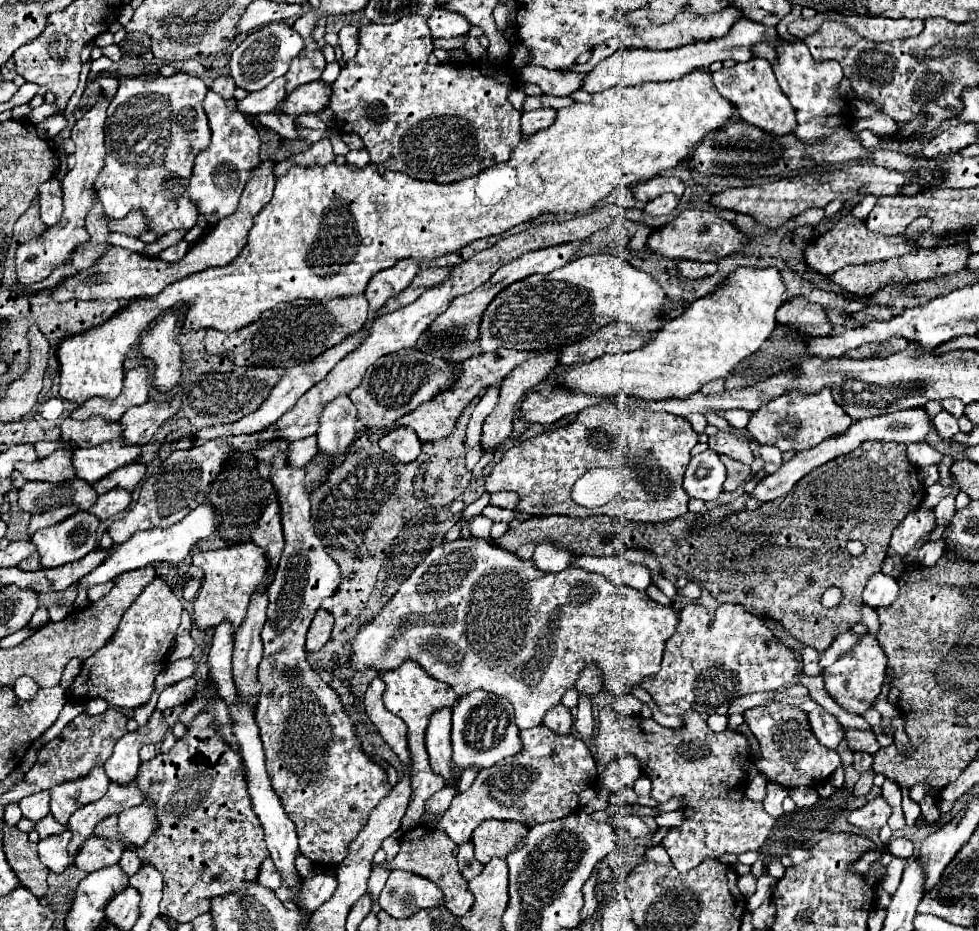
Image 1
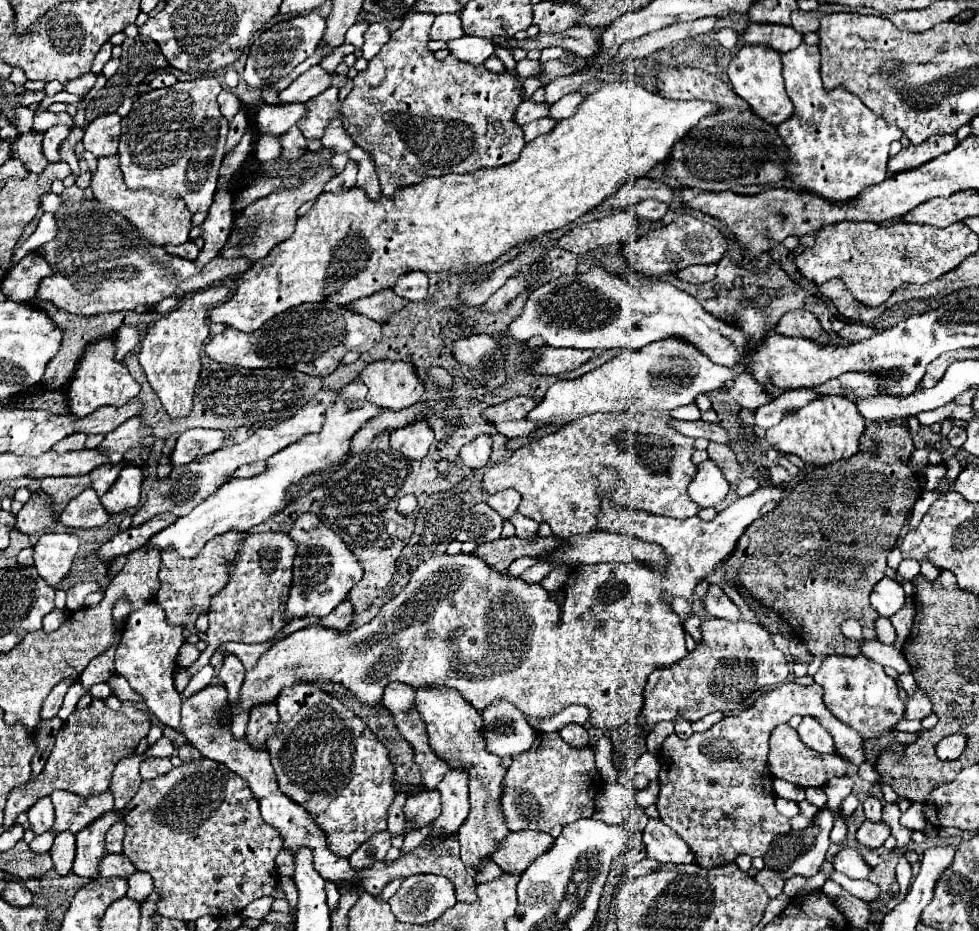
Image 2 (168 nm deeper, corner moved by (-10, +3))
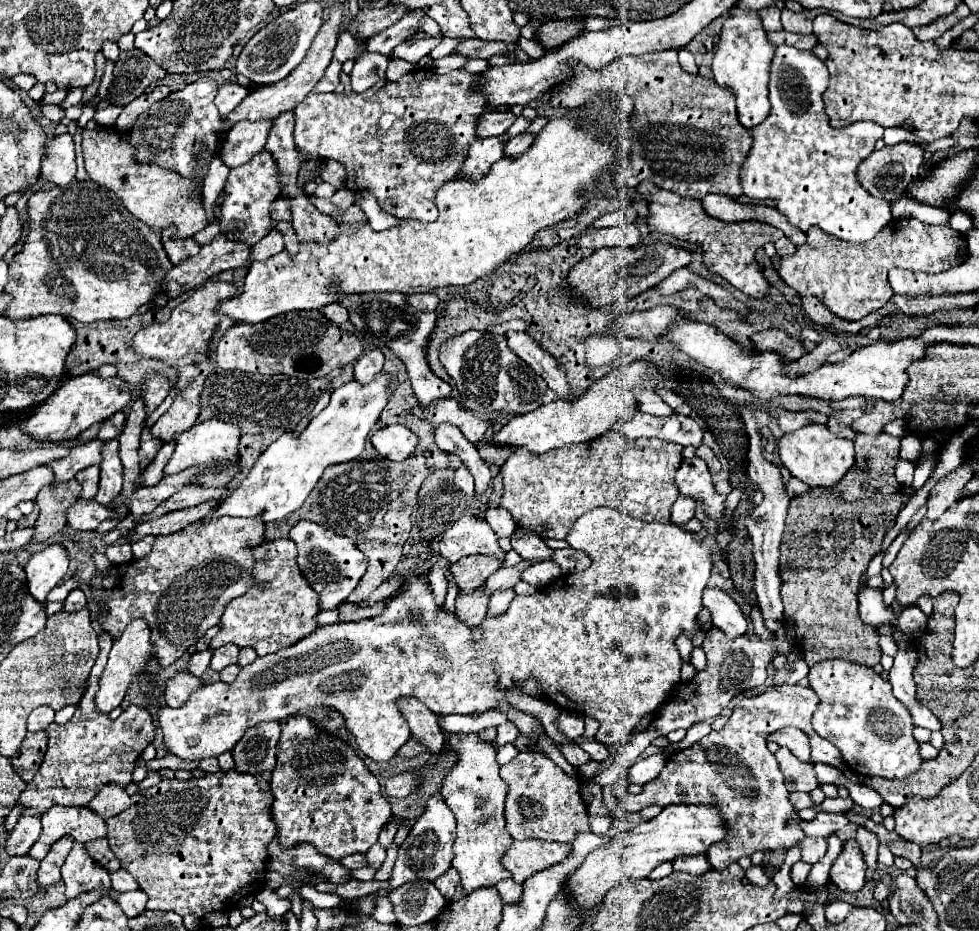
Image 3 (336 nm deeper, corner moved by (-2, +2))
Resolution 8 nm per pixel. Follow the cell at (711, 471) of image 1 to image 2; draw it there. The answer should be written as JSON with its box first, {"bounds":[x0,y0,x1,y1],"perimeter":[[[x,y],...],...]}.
{"bounds":[688,459,730,507],"perimeter":[[[706,459],[704,465],[700,465],[696,477],[688,487],[690,499],[700,507],[714,507],[728,495],[728,491],[730,483],[726,481],[722,469],[712,459]]]}

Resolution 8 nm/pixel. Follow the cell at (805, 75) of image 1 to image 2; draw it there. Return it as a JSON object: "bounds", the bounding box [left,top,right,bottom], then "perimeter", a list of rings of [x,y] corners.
{"bounds":[778,43,902,201],"perimeter":[[[802,43],[798,49],[792,49],[782,55],[782,75],[786,81],[788,97],[792,99],[796,113],[786,123],[778,125],[780,135],[784,137],[784,145],[788,149],[790,159],[786,161],[788,177],[802,189],[828,197],[828,201],[848,201],[856,197],[866,185],[880,183],[886,177],[888,149],[892,141],[902,139],[902,131],[888,125],[884,119],[874,115],[854,93],[844,87],[834,87],[830,91],[824,89],[820,79],[820,51],[818,47],[810,47]]]}

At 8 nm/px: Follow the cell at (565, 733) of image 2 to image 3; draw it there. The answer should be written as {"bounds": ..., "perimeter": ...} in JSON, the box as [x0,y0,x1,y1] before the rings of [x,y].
{"bounds":[562,744,590,768],"perimeter":[[[564,744],[562,746],[562,754],[574,768],[580,768],[582,764],[590,762],[590,756],[584,750],[580,750],[576,744]]]}

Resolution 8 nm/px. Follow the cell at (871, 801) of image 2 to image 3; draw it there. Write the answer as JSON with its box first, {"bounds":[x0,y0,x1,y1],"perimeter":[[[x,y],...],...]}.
{"bounds":[856,830,878,880],"perimeter":[[[858,830],[858,836],[856,836],[856,842],[858,842],[858,846],[860,846],[860,850],[864,850],[864,862],[868,864],[868,872],[866,872],[866,880],[870,880],[872,878],[872,874],[874,874],[874,870],[878,868],[878,838],[876,838],[876,834],[872,834],[872,832],[868,832],[868,830]]]}

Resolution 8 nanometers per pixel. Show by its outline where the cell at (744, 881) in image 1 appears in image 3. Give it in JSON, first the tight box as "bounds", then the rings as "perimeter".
{"bounds":[746,866,770,886],"perimeter":[[[752,866],[750,870],[746,870],[746,878],[752,882],[752,884],[760,884],[760,886],[766,886],[770,882],[770,878],[764,874],[764,870],[760,866]]]}

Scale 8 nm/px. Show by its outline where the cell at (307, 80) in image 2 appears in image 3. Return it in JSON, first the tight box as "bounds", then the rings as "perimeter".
{"bounds":[314,60,342,92],"perimeter":[[[332,60],[330,66],[328,66],[328,70],[326,70],[326,74],[314,86],[314,90],[316,92],[334,92],[336,86],[338,86],[338,82],[340,82],[340,70],[342,70],[342,64],[336,62],[336,60]]]}

